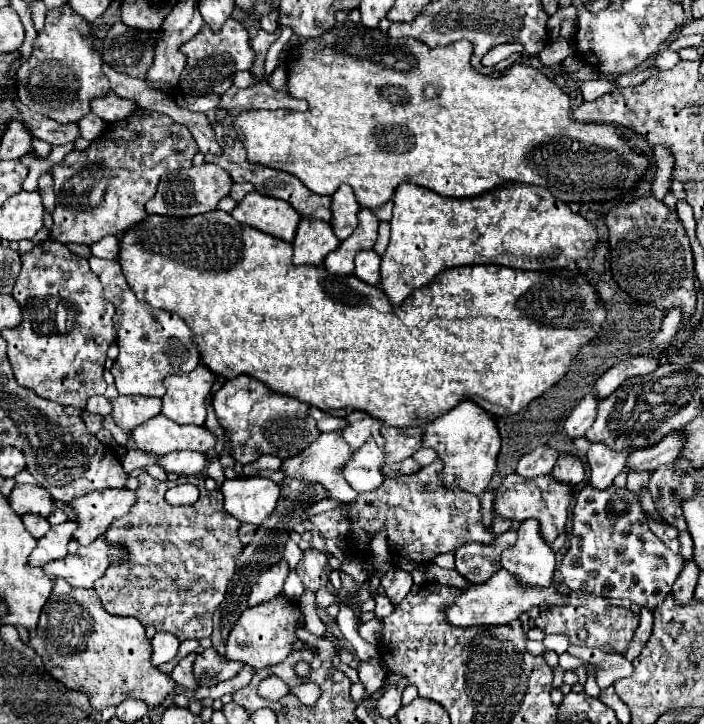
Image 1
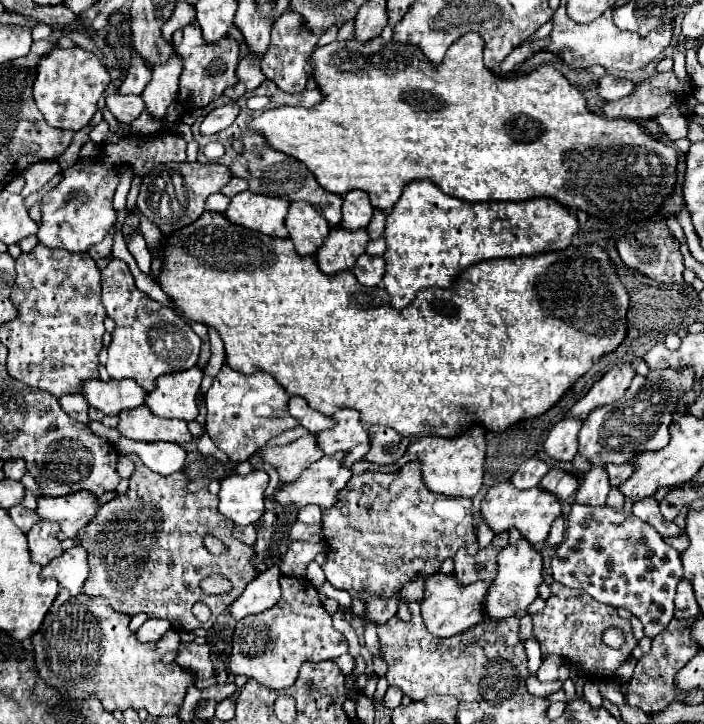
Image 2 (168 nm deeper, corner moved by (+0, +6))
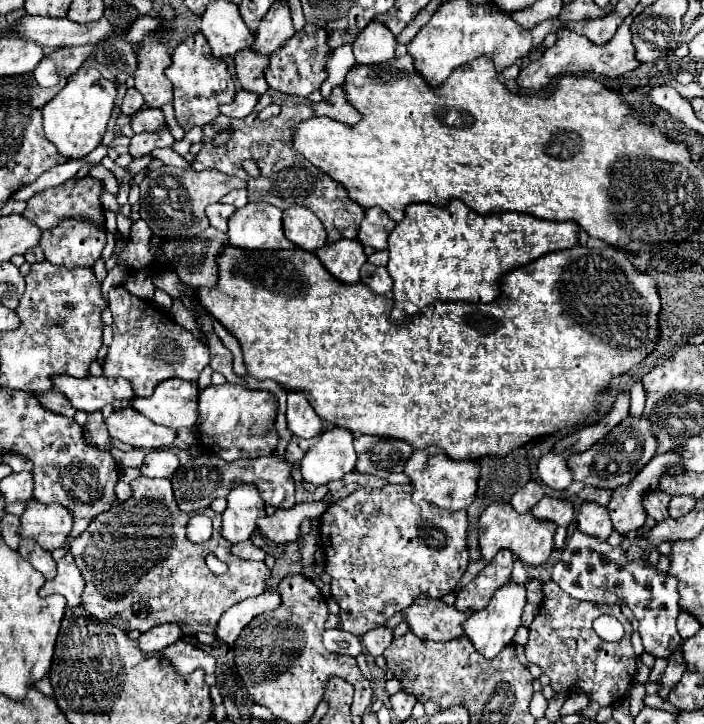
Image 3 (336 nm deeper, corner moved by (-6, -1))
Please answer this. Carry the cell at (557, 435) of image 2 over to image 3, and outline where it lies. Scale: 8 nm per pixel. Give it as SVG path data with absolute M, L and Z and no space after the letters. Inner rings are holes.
M546 453L540 463L538 463L538 469L536 469L536 475L538 479L542 481L542 485L546 487L552 487L552 489L566 489L570 483L572 483L572 475L570 475L570 469L566 465L566 459L568 459L570 453Z

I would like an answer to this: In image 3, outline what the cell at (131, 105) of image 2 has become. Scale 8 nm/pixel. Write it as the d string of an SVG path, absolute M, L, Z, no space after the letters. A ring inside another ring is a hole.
M144 107L142 111L138 111L136 115L132 115L130 121L134 133L144 133L144 131L162 131L166 129L166 119L164 113L160 109L148 109Z

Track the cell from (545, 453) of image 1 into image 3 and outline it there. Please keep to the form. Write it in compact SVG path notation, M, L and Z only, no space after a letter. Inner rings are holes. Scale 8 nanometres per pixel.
M528 481L518 493L514 493L514 497L510 499L510 505L518 513L528 513L542 497L544 497L544 487L536 481Z

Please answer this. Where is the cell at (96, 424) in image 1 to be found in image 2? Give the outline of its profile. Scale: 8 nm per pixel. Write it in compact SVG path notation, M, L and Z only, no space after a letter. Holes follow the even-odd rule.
M70 394L70 396L62 396L58 402L74 420L78 420L82 424L92 422L92 418L88 416L88 404L86 404L84 396L72 396Z

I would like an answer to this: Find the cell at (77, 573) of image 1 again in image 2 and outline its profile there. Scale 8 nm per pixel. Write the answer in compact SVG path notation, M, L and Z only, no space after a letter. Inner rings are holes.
M74 546L66 550L60 558L54 558L40 572L44 578L54 576L62 588L66 588L72 596L82 592L82 586L90 574L88 552L82 546Z

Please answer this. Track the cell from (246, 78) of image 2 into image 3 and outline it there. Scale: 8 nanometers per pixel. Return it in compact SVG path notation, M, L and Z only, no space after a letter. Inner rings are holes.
M238 91L232 103L220 105L220 113L228 115L228 117L246 117L252 113L256 103L258 103L258 95L254 95L250 91Z

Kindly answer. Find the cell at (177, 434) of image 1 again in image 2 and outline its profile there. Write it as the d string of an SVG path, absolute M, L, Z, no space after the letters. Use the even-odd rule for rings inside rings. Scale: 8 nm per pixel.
M138 406L138 408L122 412L118 432L126 438L142 440L142 442L186 444L194 440L184 420L158 418L150 410L146 410L146 406Z

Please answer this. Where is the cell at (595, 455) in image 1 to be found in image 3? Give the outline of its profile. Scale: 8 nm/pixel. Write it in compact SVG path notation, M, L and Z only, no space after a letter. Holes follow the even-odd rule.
M582 503L576 521L578 521L578 529L586 535L608 539L608 535L612 533L612 521L608 517L608 509L596 503Z

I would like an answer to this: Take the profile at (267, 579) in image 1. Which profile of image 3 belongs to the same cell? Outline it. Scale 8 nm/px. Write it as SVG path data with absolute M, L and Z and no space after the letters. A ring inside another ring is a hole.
M264 591L258 597L252 599L244 599L240 603L236 603L234 607L230 607L228 611L224 611L224 615L220 617L220 621L216 623L216 631L214 631L214 639L216 643L226 643L232 645L240 631L260 613L264 611L272 611L280 605L280 595L276 591Z

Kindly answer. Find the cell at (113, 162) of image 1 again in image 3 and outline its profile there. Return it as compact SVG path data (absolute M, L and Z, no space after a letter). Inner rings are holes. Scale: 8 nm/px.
M64 219L52 231L42 231L40 247L46 261L68 269L94 267L106 245L104 231L88 221Z

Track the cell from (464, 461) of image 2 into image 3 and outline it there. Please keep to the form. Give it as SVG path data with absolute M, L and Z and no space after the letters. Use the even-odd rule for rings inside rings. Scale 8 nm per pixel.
M438 447L416 449L408 463L404 465L404 475L410 479L412 485L412 501L428 501L440 509L460 511L466 509L476 495L480 467L474 461L452 461L448 459Z

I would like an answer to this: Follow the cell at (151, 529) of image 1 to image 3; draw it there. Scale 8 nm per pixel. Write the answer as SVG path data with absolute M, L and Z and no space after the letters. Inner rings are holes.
M138 477L130 481L132 487L132 497L118 507L112 507L110 511L98 515L88 529L72 539L70 543L70 553L76 559L76 565L86 581L84 593L82 593L82 607L98 617L100 621L114 623L122 631L148 631L154 625L160 623L176 623L186 631L186 635L194 633L212 633L216 629L216 621L220 615L230 609L232 605L256 597L264 591L264 583L268 579L270 569L262 561L242 561L230 553L228 541L220 535L220 515L214 513L210 507L198 511L204 513L212 519L214 523L214 533L206 543L190 543L186 537L186 523L188 517L194 513L182 513L174 501L174 491L170 479L148 479L148 477ZM208 553L214 553L220 561L228 565L226 575L214 575L208 571L204 559Z

